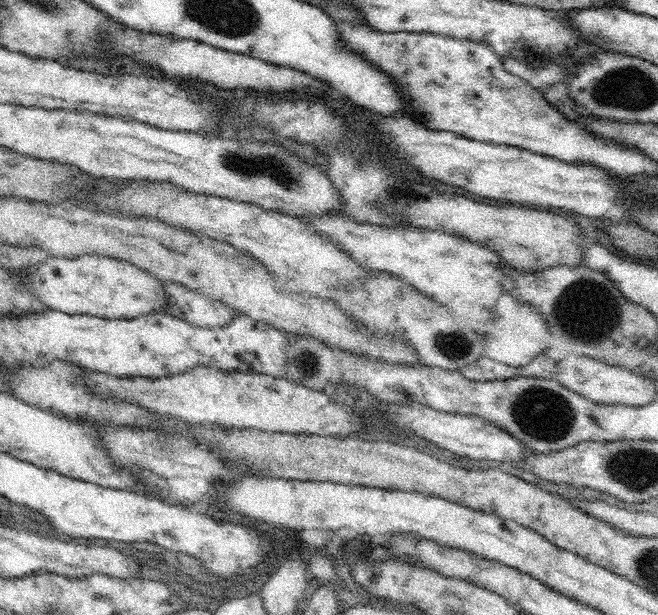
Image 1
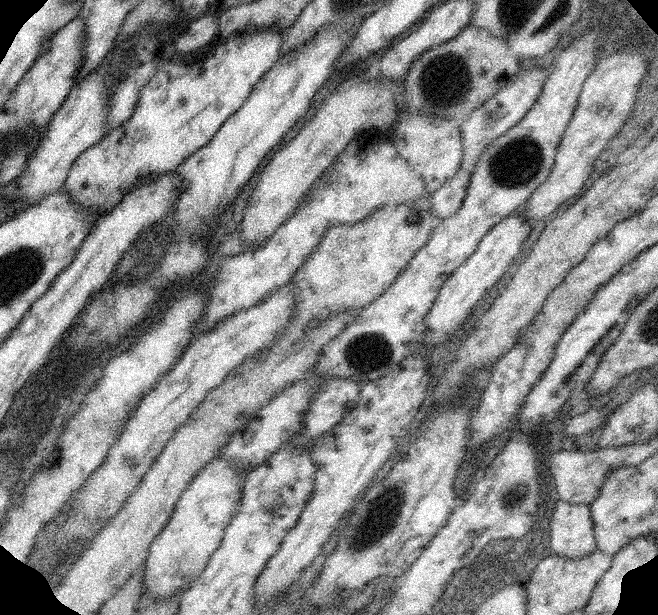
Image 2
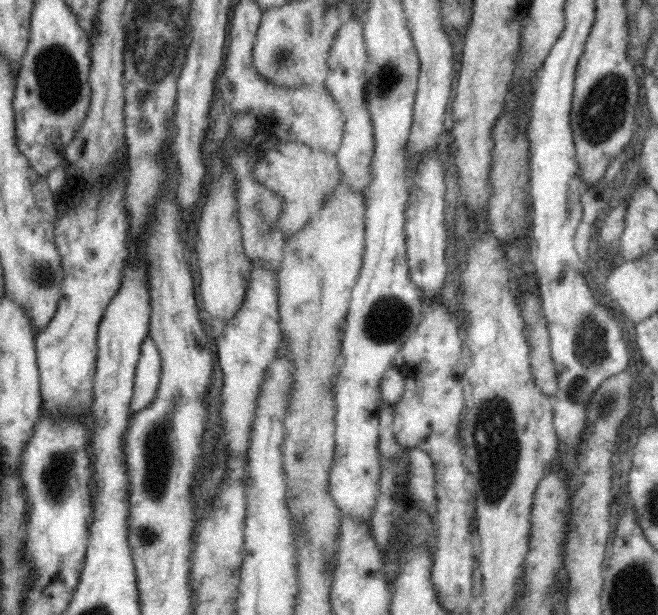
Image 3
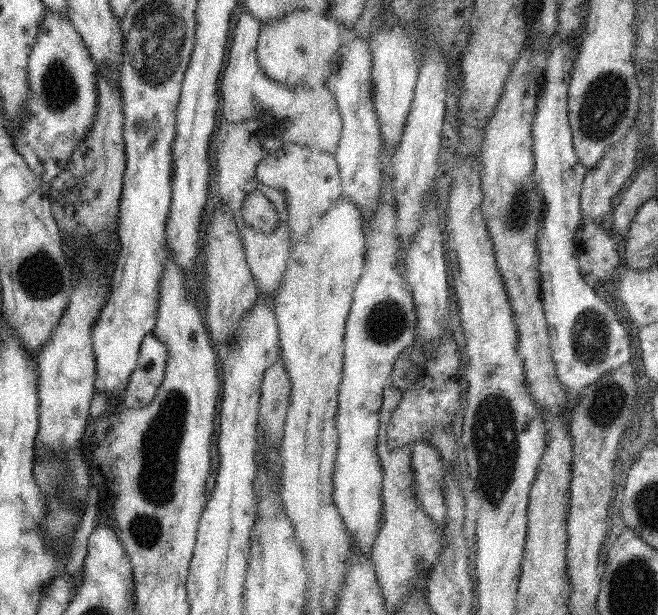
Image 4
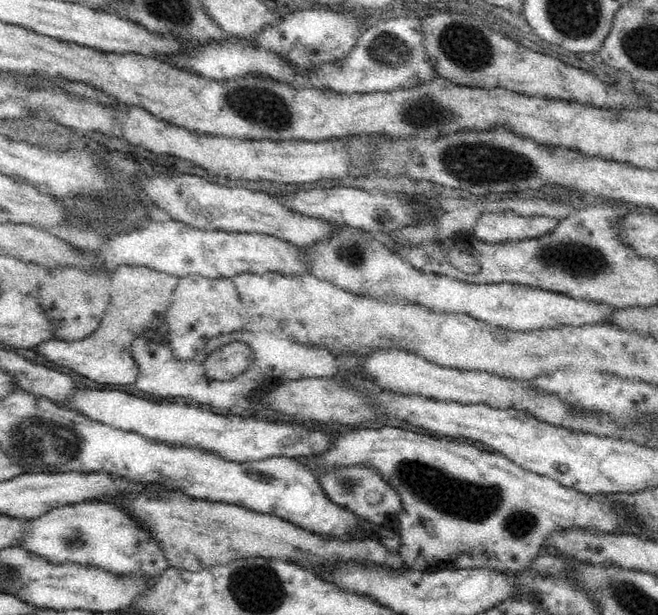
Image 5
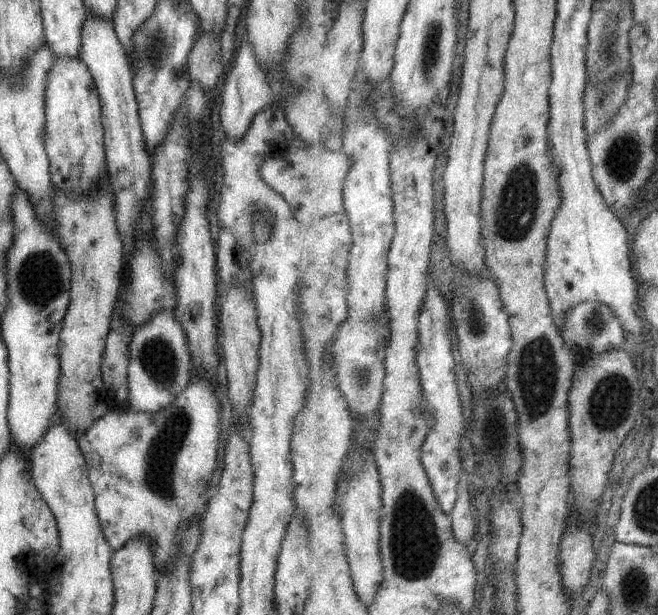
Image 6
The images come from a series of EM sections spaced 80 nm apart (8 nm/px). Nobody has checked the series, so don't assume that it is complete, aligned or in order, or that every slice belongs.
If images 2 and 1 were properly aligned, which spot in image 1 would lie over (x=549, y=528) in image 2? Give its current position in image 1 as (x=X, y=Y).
(x=226, y=602)

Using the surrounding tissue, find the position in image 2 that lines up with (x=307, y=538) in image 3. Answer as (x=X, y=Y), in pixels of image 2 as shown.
(x=170, y=476)

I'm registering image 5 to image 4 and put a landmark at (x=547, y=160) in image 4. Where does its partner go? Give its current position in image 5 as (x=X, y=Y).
(x=215, y=70)

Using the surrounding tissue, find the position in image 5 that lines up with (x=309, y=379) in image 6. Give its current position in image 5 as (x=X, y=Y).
(x=397, y=338)

